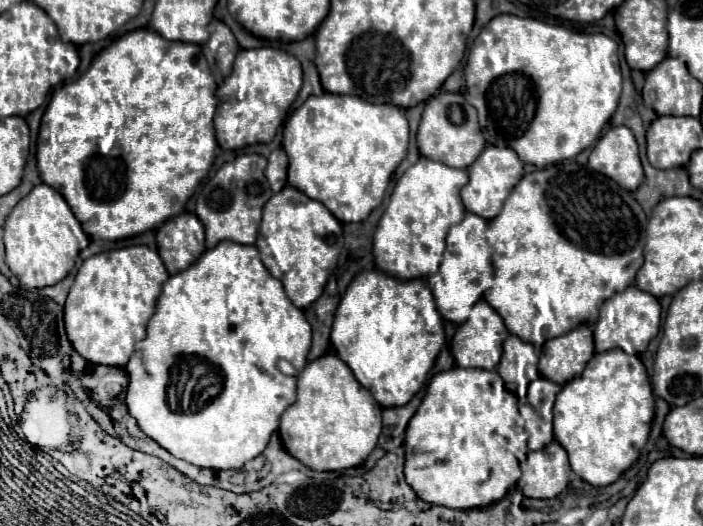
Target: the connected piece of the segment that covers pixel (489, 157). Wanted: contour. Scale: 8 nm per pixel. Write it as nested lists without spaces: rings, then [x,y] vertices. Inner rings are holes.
[[[488,145],[482,151],[482,155],[478,157],[478,161],[468,167],[468,175],[470,175],[470,181],[462,189],[462,201],[464,201],[466,211],[470,211],[474,215],[480,215],[484,219],[494,219],[500,213],[502,203],[510,195],[512,187],[522,179],[524,167],[520,163],[518,155],[514,155],[514,151],[510,147],[500,149],[500,147]]]

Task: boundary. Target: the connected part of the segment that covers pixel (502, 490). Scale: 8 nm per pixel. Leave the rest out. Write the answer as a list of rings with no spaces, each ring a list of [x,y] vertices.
[[[452,367],[436,373],[428,383],[426,397],[406,427],[406,483],[422,501],[450,509],[476,509],[500,501],[520,479],[520,461],[526,459],[529,452],[524,424],[524,419],[518,413],[518,399],[506,391],[502,377],[496,371]]]

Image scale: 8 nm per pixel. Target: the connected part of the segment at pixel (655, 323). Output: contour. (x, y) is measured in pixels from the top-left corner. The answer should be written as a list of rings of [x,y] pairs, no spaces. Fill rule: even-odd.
[[[628,287],[626,291],[606,299],[600,307],[600,321],[594,327],[594,346],[596,352],[610,351],[610,349],[622,349],[628,355],[642,353],[650,339],[654,339],[660,331],[662,307],[658,299],[646,291],[640,291],[638,287]]]

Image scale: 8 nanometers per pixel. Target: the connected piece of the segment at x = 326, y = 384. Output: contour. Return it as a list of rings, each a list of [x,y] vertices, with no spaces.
[[[322,355],[298,373],[298,399],[284,411],[280,419],[280,437],[286,451],[314,471],[340,471],[358,467],[376,447],[380,431],[382,407],[374,401],[370,391],[366,391],[354,379],[354,373],[350,367],[346,367],[346,363],[342,363],[342,359],[338,359],[338,355]]]

